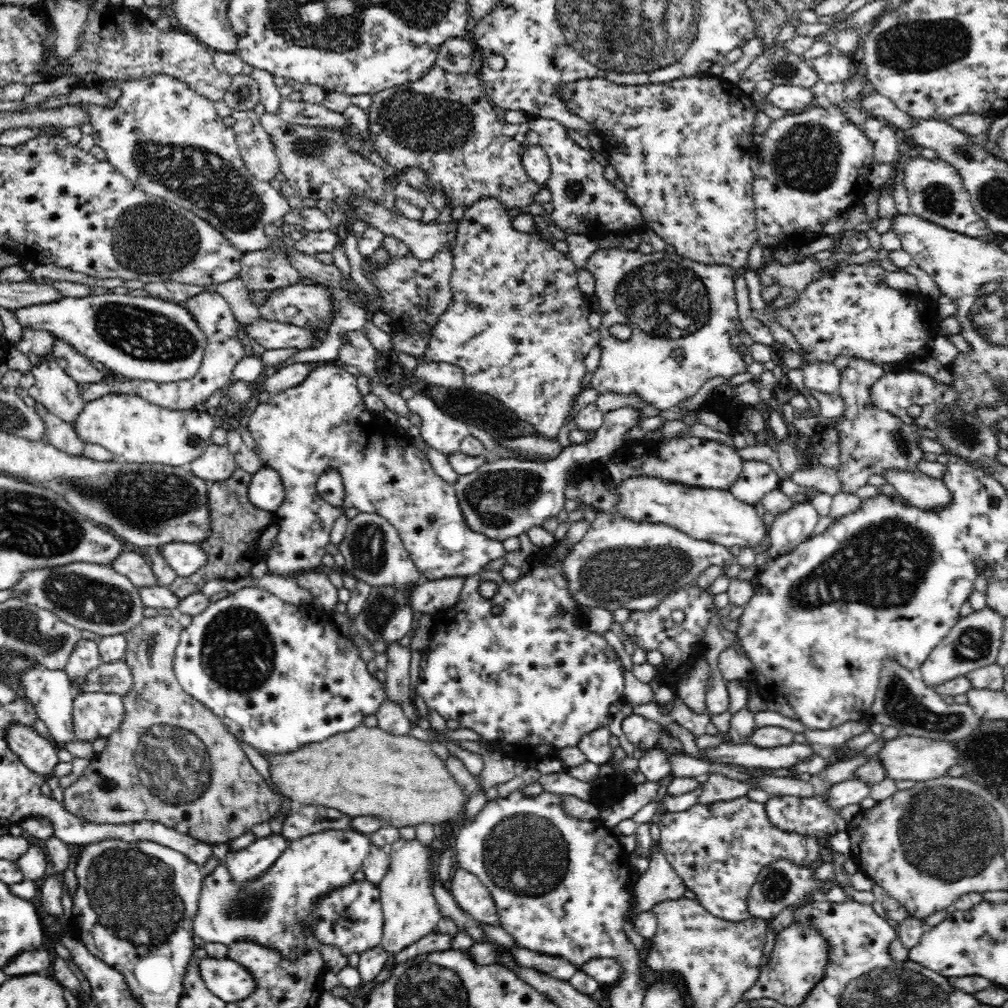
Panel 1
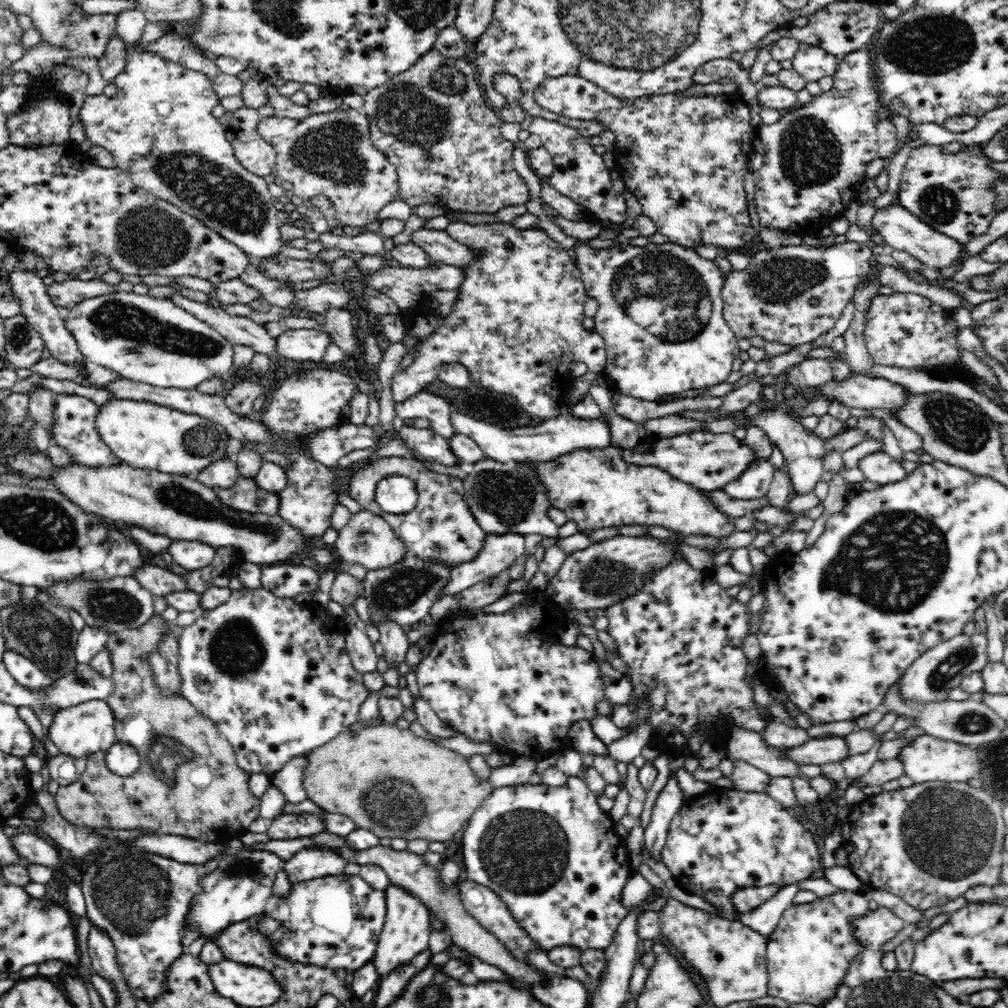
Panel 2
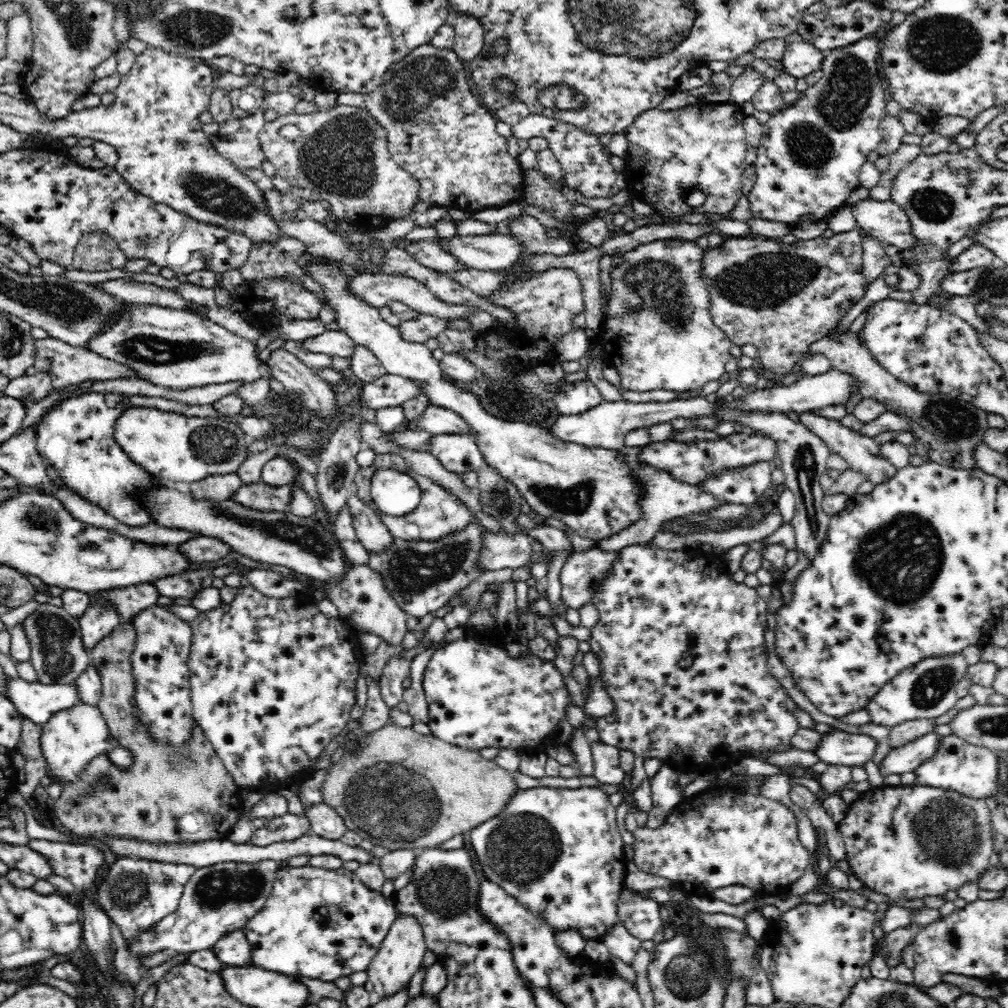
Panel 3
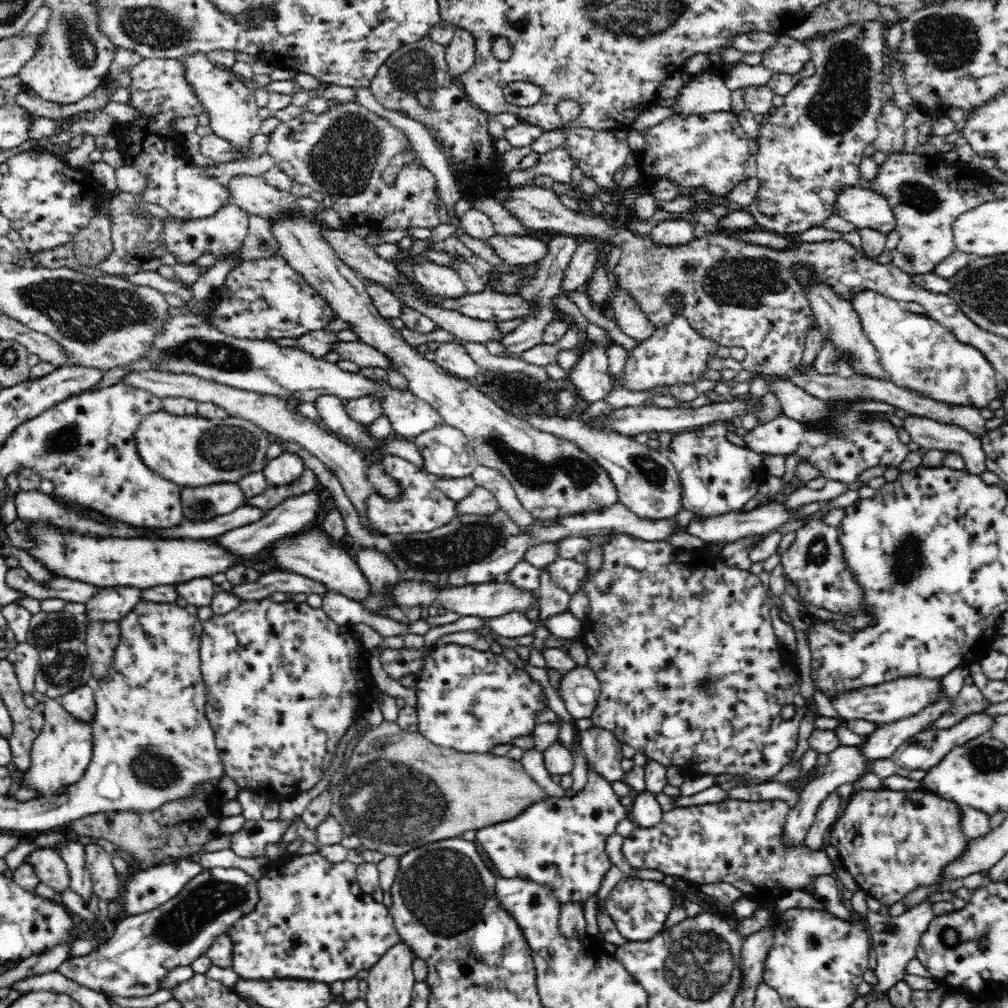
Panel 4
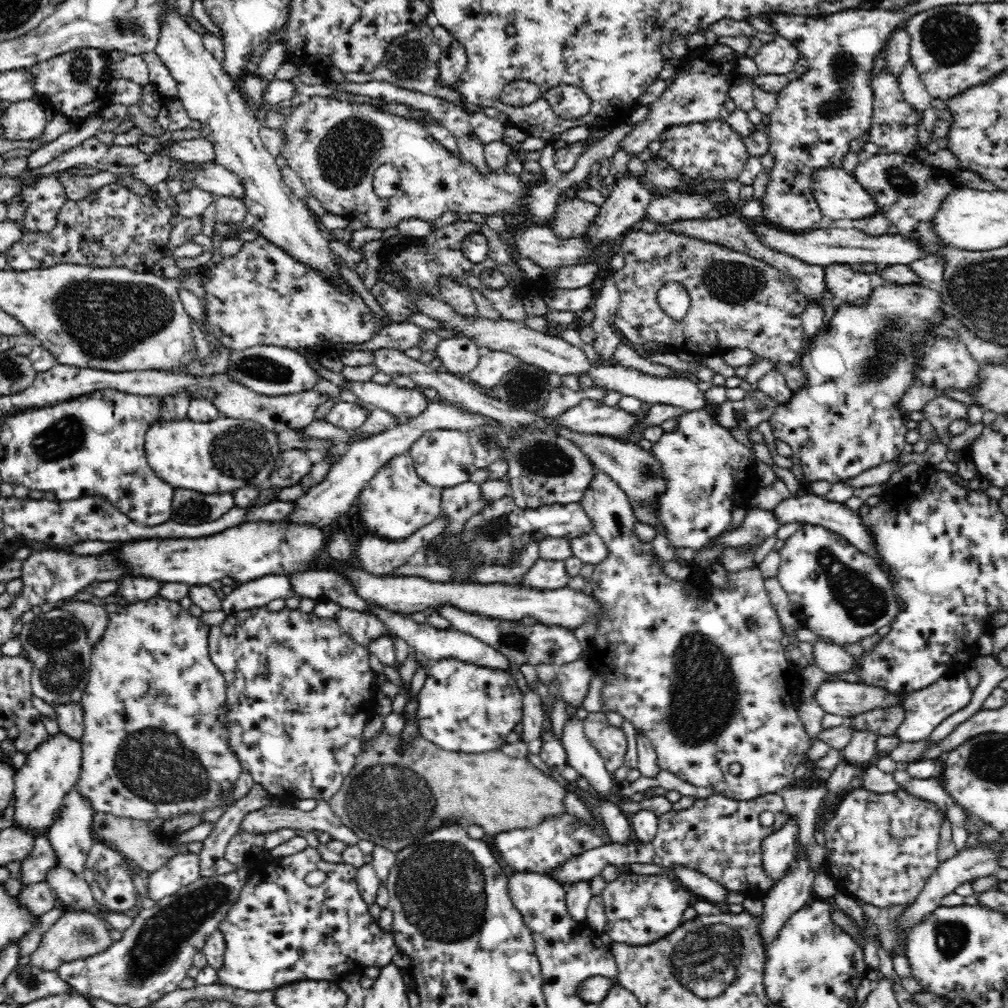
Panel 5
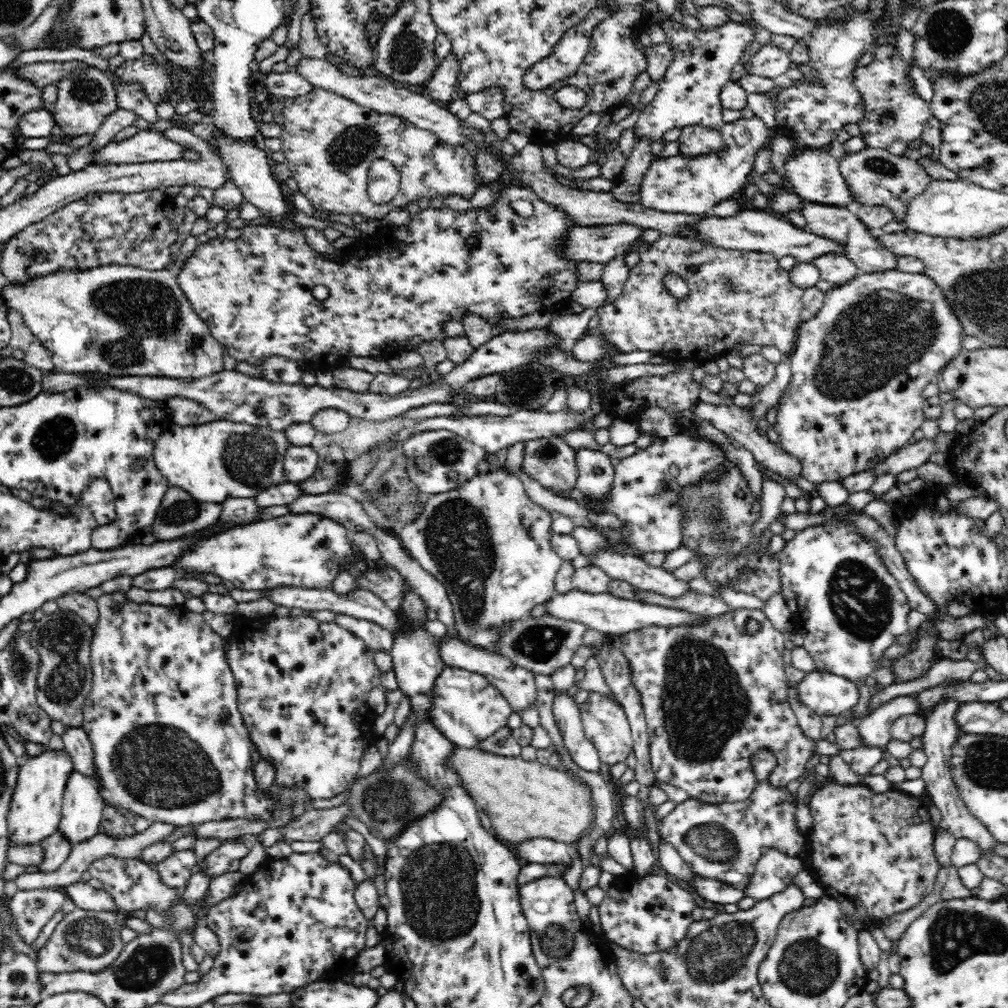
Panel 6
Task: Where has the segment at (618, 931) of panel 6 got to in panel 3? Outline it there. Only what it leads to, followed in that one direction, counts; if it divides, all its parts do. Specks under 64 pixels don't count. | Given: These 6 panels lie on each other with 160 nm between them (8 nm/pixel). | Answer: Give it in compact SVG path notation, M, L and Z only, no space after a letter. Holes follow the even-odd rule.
M624 886L618 896L617 913L618 917L620 917L620 922L638 940L656 939L658 930L662 930L661 906L660 903L656 903L656 900L651 897L649 891L638 892Z

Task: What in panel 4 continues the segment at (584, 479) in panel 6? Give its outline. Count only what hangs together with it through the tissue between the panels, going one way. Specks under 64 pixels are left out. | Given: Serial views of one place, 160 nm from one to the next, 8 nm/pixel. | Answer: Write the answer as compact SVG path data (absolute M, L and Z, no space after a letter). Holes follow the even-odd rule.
M621 532L611 533L608 535L608 540L606 540L606 542L602 542L602 544L599 546L602 549L601 567L600 570L597 570L592 574L592 576L590 576L589 580L585 584L584 589L587 592L587 597L589 598L589 612L586 616L586 619L584 620L584 629L581 633L581 638L588 656L587 667L589 667L594 672L594 675L600 684L600 697L598 698L598 703L596 704L596 708L594 708L591 716L593 724L605 728L606 730L611 730L618 737L618 740L620 740L622 743L626 742L626 744L632 746L634 750L642 752L646 758L654 760L666 768L671 766L678 767L678 769L682 770L690 779L708 775L712 777L718 775L732 775L732 777L742 777L732 778L731 786L734 787L749 787L750 785L759 785L774 781L774 778L780 773L782 768L784 768L784 766L790 762L792 755L794 754L794 750L796 750L798 727L805 717L805 713L807 711L807 702L802 697L802 694L800 694L800 684L796 672L792 667L787 667L783 660L782 654L784 649L783 646L781 646L778 642L773 622L770 618L770 608L772 603L770 602L770 590L767 584L762 582L762 579L759 577L759 575L752 573L752 571L742 570L736 567L728 567L721 560L719 552L711 552L708 549L700 551L695 549L681 549L680 547L670 545L670 543L668 543L666 540L663 542L658 540L646 541L636 538L631 534L622 534ZM787 705L793 705L796 707L796 711L794 711L794 715L791 718L785 719L782 717L781 711Z

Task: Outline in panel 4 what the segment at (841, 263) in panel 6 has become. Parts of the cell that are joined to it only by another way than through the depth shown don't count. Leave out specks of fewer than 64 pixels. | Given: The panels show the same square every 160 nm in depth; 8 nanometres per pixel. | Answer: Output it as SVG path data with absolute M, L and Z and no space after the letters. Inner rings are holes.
M862 290L848 299L859 314L861 325L870 342L879 352L879 360L894 384L917 392L920 396L941 400L948 404L962 404L981 410L996 399L999 378L988 359L974 346L959 341L950 329L932 320L929 315L906 311L903 303L884 297L874 290Z

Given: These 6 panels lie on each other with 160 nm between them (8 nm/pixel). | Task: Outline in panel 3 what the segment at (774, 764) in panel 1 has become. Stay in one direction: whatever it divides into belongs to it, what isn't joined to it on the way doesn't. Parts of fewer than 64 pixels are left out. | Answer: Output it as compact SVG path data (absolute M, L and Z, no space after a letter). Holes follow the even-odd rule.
M833 731L821 738L816 757L830 766L864 767L873 760L878 741L864 733Z

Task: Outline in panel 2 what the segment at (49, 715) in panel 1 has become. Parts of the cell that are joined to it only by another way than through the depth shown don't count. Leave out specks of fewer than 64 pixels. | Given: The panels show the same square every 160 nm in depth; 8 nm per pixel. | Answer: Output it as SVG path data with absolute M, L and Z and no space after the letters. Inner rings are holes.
M6 650L4 657L3 664L22 687L30 690L45 690L53 684L54 680L44 676L31 661L24 660L22 655Z

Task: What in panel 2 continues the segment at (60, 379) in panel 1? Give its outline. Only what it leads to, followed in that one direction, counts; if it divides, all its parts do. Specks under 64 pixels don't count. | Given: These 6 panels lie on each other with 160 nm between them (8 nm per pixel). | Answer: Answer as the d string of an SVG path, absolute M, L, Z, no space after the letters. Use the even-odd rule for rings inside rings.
M56 394L52 412L52 429L49 431L51 444L63 448L69 457L70 465L80 465L88 469L111 467L121 460L110 450L110 447L99 438L96 431L96 415L100 410L96 402L84 396L74 394Z

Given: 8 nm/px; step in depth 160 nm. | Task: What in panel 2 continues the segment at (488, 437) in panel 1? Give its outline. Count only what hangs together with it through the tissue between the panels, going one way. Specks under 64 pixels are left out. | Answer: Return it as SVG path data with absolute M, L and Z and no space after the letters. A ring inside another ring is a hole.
M419 392L404 402L395 403L396 416L402 418L428 418L431 428L444 438L455 436L454 428L450 425L450 410L447 401L434 393Z

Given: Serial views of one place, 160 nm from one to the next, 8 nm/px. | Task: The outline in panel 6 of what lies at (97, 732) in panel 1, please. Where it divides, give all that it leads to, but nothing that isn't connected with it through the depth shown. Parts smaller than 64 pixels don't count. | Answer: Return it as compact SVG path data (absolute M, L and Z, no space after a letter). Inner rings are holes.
M44 751L22 763L8 814L8 842L12 845L35 845L59 830L66 780L74 771L66 751Z

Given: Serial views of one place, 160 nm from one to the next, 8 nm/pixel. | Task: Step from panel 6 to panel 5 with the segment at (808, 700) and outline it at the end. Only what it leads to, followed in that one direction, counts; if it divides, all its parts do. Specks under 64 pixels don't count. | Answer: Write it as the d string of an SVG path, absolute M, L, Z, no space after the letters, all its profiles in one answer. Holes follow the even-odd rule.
M842 679L824 680L816 690L815 700L824 712L845 718L876 708L903 707L896 693Z

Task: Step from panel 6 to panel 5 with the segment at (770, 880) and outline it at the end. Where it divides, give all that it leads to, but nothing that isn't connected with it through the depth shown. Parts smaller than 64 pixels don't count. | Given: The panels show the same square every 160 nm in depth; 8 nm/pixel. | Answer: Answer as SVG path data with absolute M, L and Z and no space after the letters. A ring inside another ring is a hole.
M788 819L780 830L762 841L762 869L774 882L778 882L794 861L794 840L799 828L794 819Z

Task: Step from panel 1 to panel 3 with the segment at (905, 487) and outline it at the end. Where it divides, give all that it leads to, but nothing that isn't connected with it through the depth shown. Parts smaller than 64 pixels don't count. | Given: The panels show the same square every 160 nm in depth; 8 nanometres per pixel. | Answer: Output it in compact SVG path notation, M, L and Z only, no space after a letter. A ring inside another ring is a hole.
M808 410L808 412L798 413L798 422L806 426L810 433L822 439L822 442L830 449L830 454L838 454L844 458L848 463L848 468L863 472L875 485L888 482L896 474L897 468L882 457L882 453L878 451L878 443L874 442L874 439L854 429L846 428L840 420L819 415L815 410Z

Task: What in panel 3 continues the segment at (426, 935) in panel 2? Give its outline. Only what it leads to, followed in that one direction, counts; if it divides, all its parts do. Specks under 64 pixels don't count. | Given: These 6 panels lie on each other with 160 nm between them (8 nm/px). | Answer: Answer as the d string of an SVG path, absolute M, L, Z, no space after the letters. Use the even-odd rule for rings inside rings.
M397 917L366 970L367 980L373 984L373 990L369 992L369 1001L375 1005L384 997L394 996L404 987L408 987L410 979L419 970L426 951L424 931L418 925L416 918Z

